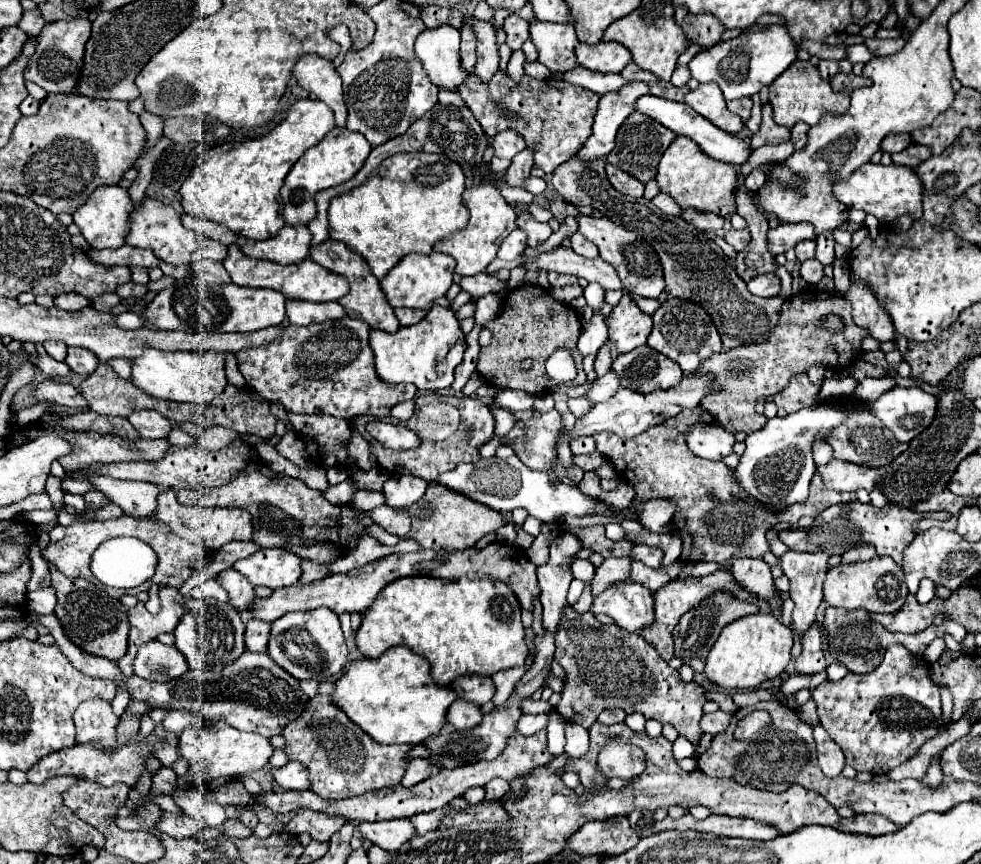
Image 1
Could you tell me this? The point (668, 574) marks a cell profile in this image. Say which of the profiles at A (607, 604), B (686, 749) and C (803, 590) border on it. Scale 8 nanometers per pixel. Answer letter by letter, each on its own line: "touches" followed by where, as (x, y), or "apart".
A: touches (643, 585)
B: apart
C: apart

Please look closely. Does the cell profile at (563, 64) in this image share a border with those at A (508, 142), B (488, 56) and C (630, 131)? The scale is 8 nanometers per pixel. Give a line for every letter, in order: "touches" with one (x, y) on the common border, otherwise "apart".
A: apart
B: apart
C: apart

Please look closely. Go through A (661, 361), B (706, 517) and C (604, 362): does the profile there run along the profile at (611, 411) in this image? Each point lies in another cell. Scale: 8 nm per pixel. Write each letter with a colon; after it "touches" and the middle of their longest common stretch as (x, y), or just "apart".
A: touches (652, 390)
B: touches (647, 429)
C: apart

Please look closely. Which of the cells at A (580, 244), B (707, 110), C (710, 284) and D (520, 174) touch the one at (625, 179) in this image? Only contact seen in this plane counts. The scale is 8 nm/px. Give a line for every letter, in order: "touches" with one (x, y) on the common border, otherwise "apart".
A: apart
B: apart
C: touches (615, 188)
D: apart

